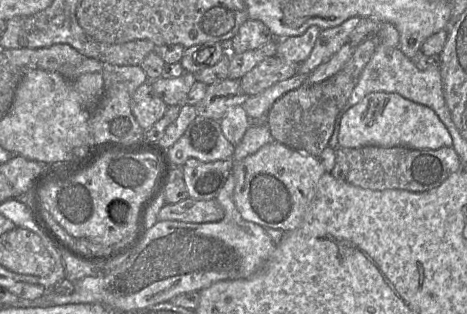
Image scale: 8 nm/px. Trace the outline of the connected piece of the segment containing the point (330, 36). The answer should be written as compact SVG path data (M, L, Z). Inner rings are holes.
M352 17L336 27L321 30L309 57L299 64L297 74L308 75L337 53L349 42L351 33L361 19Z

